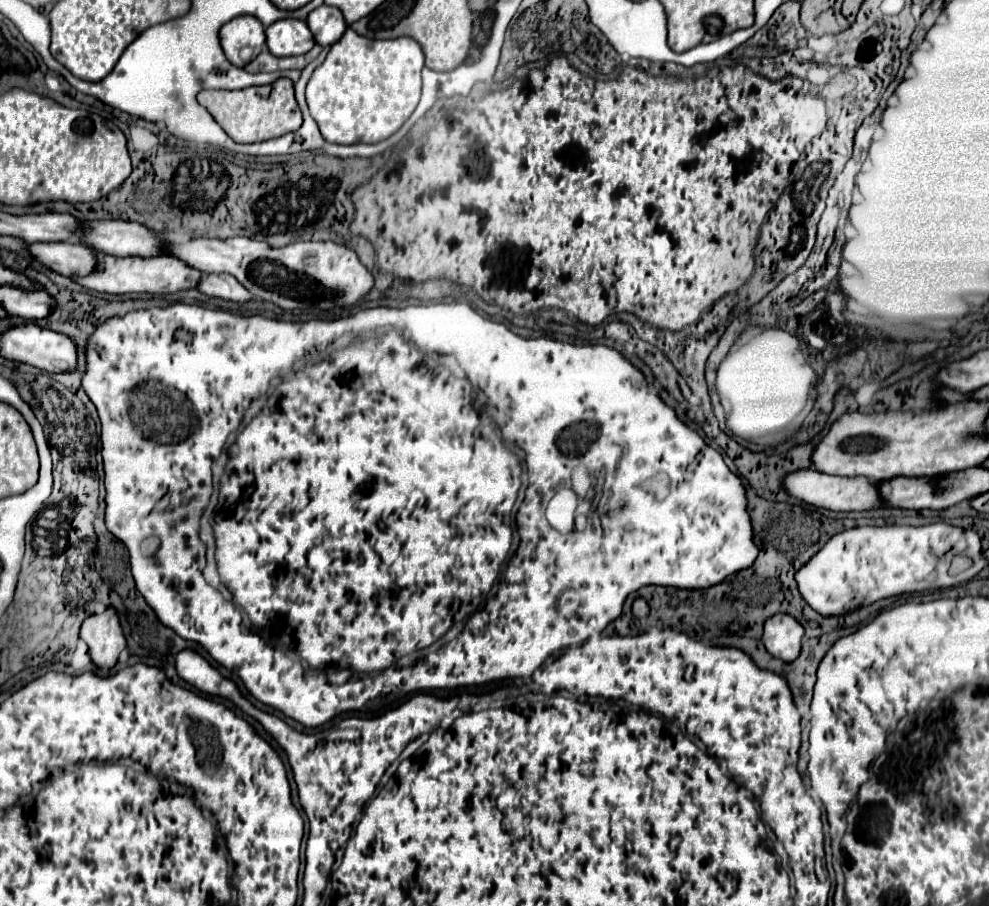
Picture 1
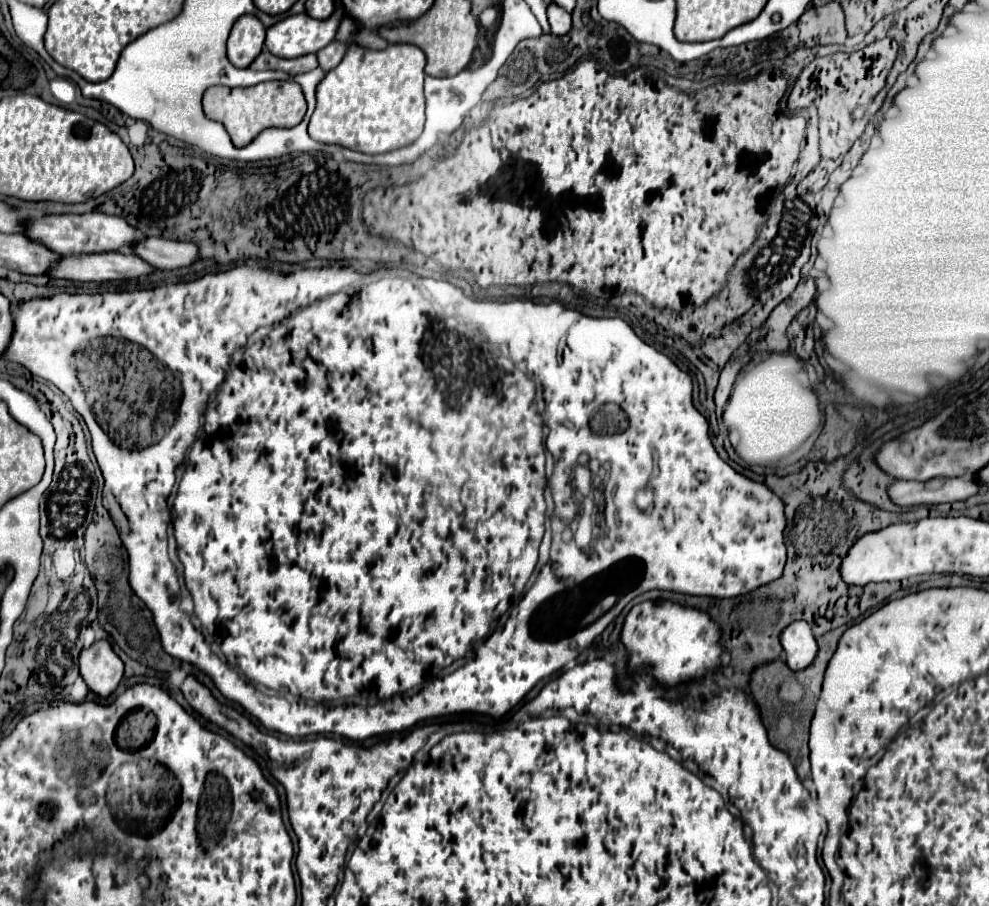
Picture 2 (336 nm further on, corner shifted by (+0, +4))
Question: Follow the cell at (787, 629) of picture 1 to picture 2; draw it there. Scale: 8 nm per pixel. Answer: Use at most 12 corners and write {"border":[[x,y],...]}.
{"border":[[805,621],[781,633],[785,663],[807,669],[817,657],[817,641]]}

